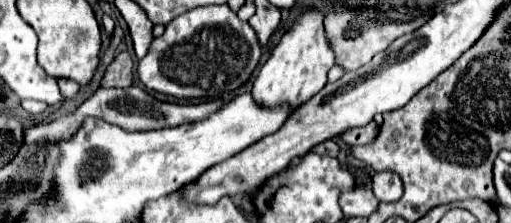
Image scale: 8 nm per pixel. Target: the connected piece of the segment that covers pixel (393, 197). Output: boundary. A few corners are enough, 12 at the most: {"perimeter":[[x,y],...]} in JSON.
{"perimeter":[[391,171],[375,173],[371,189],[381,203],[395,203],[403,183]]}

